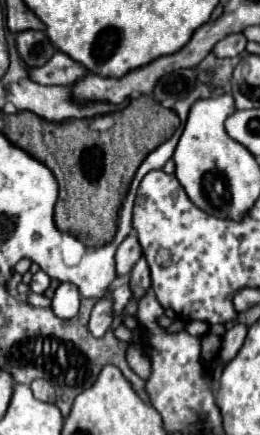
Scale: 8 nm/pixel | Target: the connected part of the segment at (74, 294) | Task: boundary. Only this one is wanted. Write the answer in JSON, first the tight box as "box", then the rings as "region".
{"box":[50,283,80,319],"region":[[[60,283],[58,289],[54,291],[50,305],[54,315],[58,315],[60,319],[72,319],[74,315],[78,315],[78,305],[80,305],[78,289],[72,283]]]}

